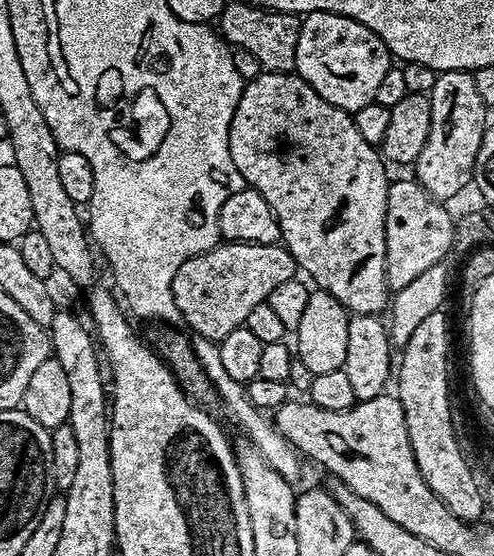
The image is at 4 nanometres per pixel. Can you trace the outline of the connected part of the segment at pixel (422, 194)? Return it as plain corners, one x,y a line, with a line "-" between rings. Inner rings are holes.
415,179
391,181
387,192
387,214
384,229
386,230
386,274
389,289
400,290
413,282
428,268
441,263
448,252
451,253
455,219
451,217
441,201
431,195

